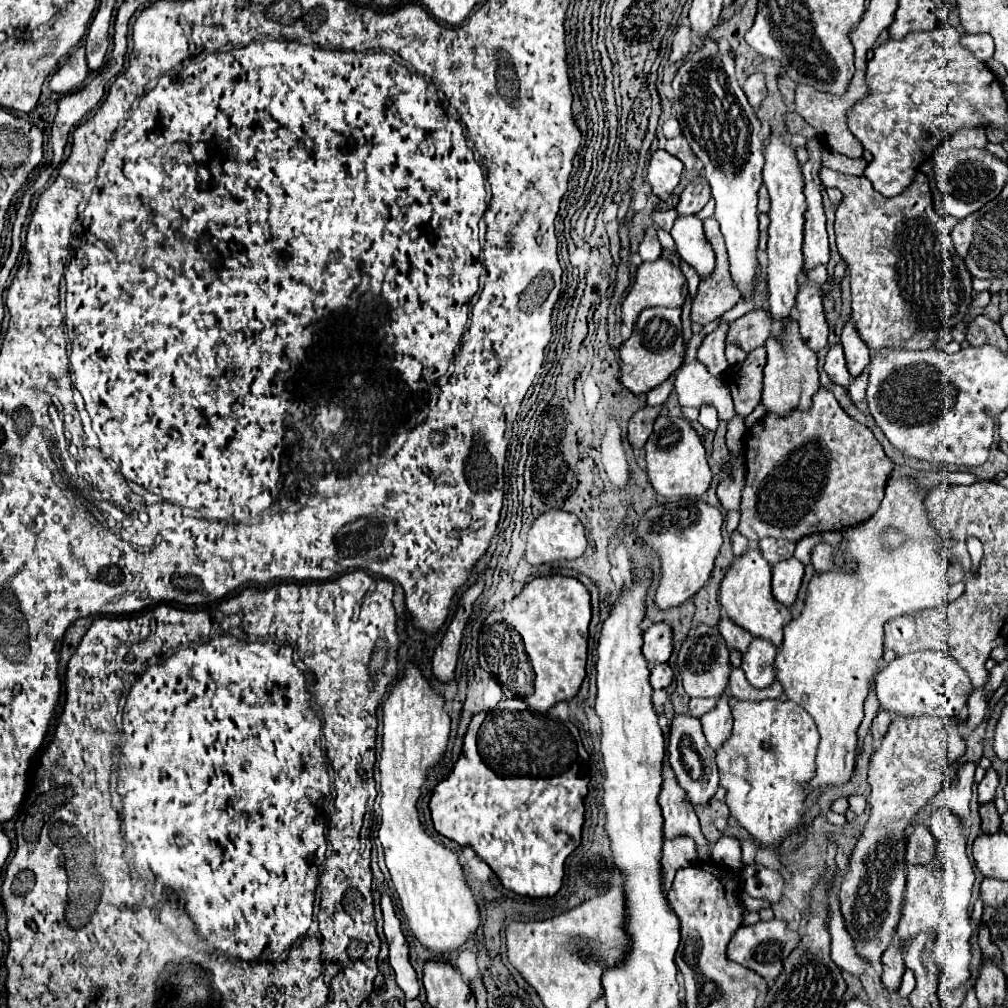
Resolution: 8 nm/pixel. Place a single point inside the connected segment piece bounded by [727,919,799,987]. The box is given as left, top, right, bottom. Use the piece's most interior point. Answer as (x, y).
(763, 947)

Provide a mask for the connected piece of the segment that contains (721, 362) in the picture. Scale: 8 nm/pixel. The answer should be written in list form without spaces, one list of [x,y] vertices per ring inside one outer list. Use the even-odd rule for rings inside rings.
[[[721,323],[715,331],[711,331],[701,347],[699,347],[699,361],[711,371],[711,375],[725,377],[723,371],[727,371],[727,359],[725,359],[725,333],[727,333],[727,323]]]

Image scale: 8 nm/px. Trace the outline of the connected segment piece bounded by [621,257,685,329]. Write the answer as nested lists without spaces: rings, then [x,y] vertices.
[[[659,257],[655,261],[643,261],[635,271],[635,283],[631,285],[625,301],[621,303],[623,325],[633,329],[637,315],[647,307],[681,307],[685,301],[685,275],[669,259]]]

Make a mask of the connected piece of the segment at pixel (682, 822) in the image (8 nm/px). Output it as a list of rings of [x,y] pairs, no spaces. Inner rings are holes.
[[[675,777],[663,781],[659,805],[663,809],[663,819],[665,819],[663,825],[665,839],[673,839],[677,835],[691,835],[697,841],[697,855],[709,853],[709,847],[705,845],[705,839],[699,829],[699,819],[695,815],[695,809]]]

